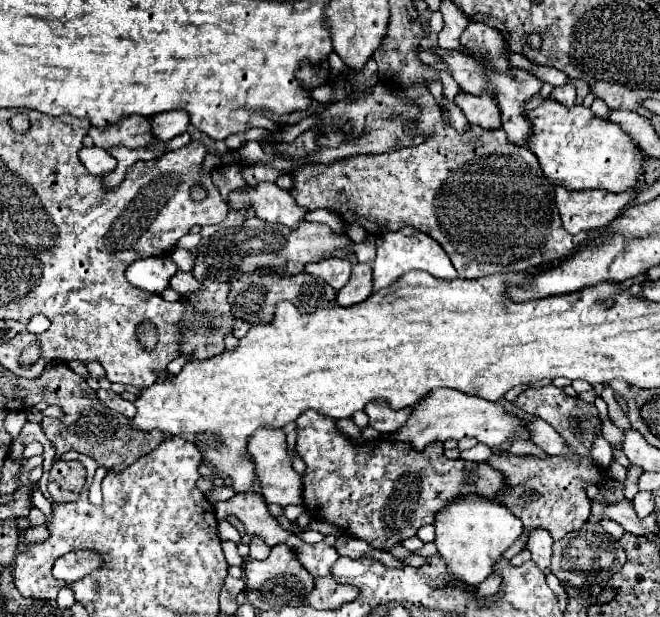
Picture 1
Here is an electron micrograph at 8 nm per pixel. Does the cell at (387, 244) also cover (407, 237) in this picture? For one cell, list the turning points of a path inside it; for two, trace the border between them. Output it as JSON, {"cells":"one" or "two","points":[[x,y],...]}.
{"cells":"one","points":[[396,238]]}

